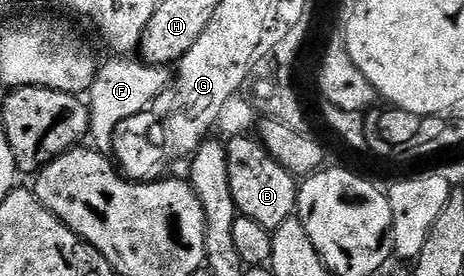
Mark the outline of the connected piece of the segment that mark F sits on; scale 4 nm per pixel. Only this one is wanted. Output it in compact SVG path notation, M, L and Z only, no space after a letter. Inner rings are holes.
M113 58L113 61L104 65L102 63L96 69L94 82L87 91L87 100L90 112L89 136L100 153L110 153L117 127L125 120L142 114L159 93L168 87L167 72L164 67L152 67L129 58Z

